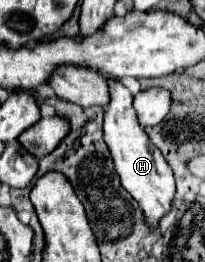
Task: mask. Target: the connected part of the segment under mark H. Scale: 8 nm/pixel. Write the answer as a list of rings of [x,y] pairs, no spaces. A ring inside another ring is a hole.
[[[115,78],[109,80],[109,94],[111,102],[105,108],[105,120],[103,120],[103,132],[105,132],[105,144],[109,146],[113,166],[121,178],[121,184],[125,190],[135,198],[139,208],[143,210],[145,224],[149,230],[157,230],[161,218],[171,210],[173,196],[175,196],[175,178],[165,162],[161,150],[151,144],[145,130],[139,126],[135,110],[133,110],[133,96],[129,90]]]

